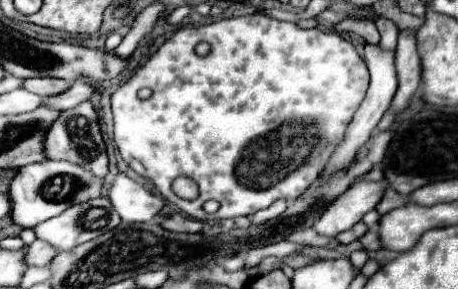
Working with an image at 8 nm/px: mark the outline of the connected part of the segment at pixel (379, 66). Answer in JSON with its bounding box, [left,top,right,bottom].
[322,44,398,174]

